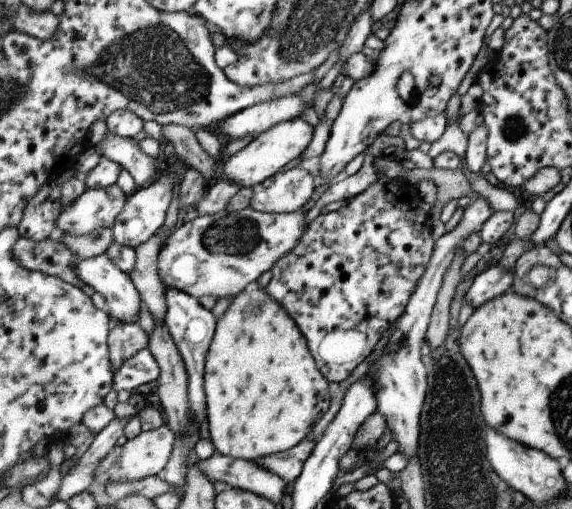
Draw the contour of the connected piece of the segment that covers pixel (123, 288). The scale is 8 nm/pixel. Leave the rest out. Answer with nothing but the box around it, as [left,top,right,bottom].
[76,253,142,323]

